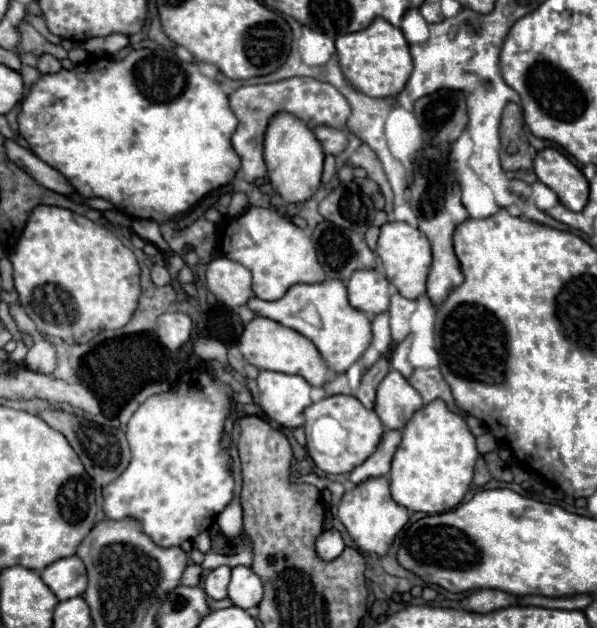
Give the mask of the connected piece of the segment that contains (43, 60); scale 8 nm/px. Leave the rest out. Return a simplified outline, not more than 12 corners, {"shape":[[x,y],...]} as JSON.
{"shape":[[42,54],[38,58],[40,74],[58,72],[60,60],[52,54]]}

